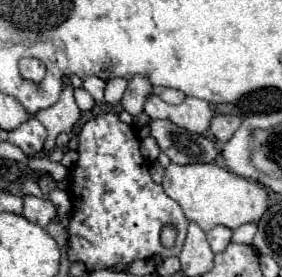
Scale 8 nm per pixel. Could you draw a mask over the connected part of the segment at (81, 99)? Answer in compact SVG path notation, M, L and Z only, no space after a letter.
M78 88L78 90L76 90L76 104L78 104L80 110L90 110L90 108L94 106L94 98L92 98L86 90Z

